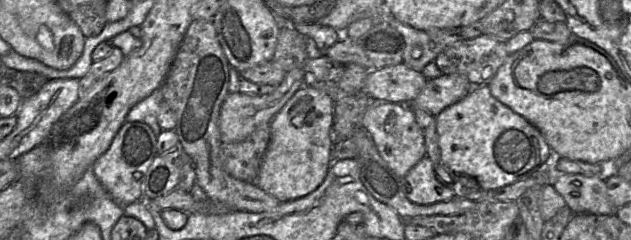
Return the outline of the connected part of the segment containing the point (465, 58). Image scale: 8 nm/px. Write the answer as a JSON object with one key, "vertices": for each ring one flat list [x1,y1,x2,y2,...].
{"vertices":[[482,34,475,38,463,39,446,47,434,61,442,74,462,75,473,86,481,86,488,85,508,55,506,42]]}

